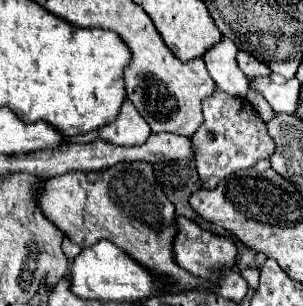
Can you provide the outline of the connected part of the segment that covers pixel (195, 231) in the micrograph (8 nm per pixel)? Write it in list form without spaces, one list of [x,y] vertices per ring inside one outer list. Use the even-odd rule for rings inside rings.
[[[175,216],[177,236],[173,240],[175,262],[199,278],[209,278],[213,268],[235,266],[237,248],[225,236],[215,236],[185,216]]]

